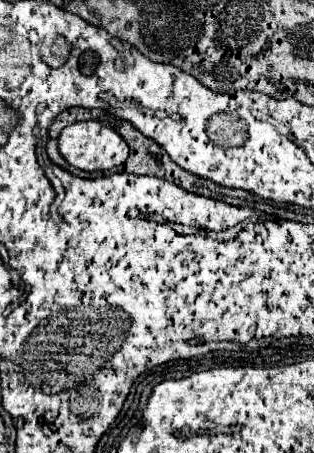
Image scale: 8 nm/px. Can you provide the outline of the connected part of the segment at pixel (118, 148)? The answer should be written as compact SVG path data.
M77 122L61 130L59 152L71 166L93 172L93 170L109 170L113 166L123 164L129 156L129 146L113 128L107 128L99 122Z

